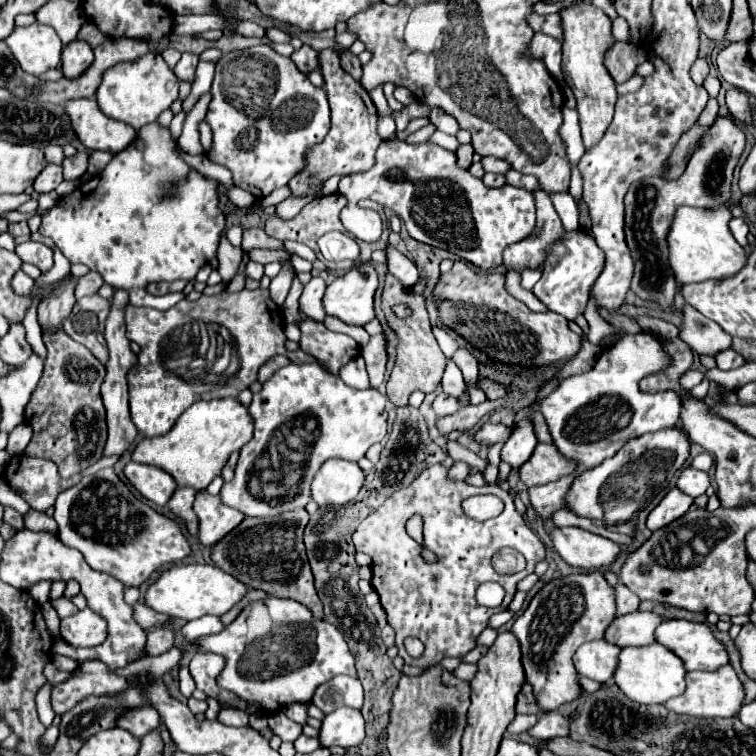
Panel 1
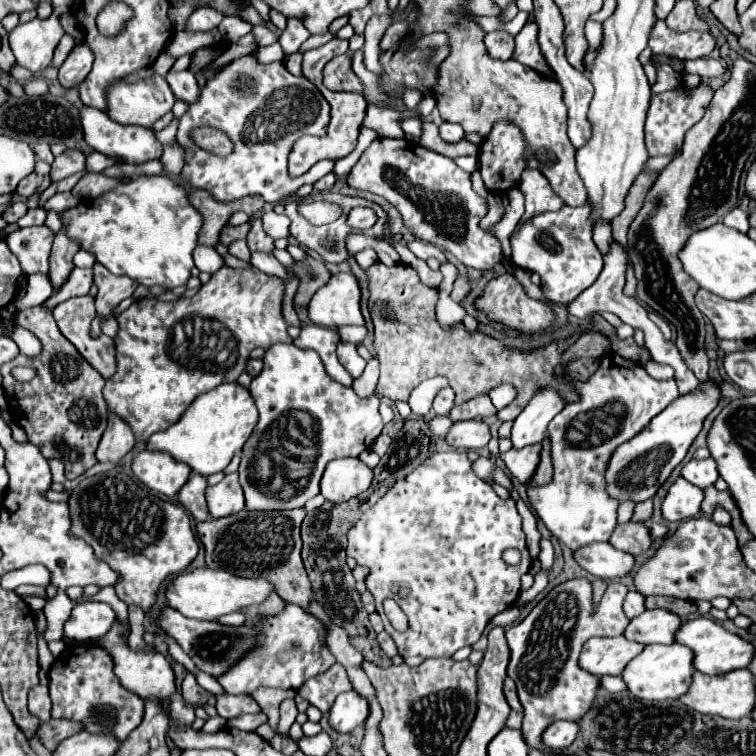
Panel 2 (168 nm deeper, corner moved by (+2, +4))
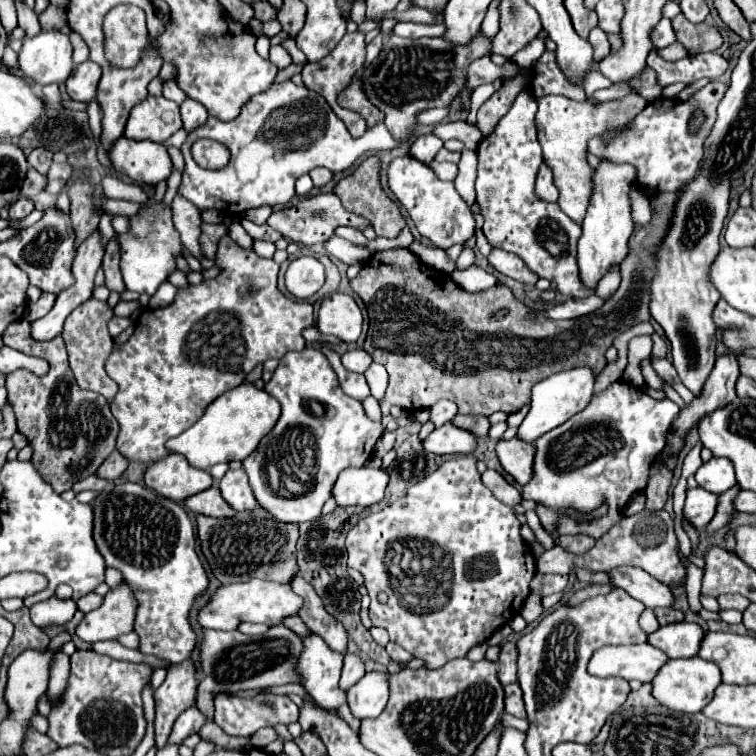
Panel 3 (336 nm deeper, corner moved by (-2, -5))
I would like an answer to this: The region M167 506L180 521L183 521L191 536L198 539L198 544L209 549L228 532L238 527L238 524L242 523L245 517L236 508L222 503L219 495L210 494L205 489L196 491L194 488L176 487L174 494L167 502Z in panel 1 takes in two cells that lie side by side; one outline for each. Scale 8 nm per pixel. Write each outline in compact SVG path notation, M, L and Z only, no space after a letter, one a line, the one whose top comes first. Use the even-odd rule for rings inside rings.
M176 487L174 494L167 502L167 506L183 524L191 536L199 537L199 518L193 509L197 491L189 487Z
M205 489L197 491L193 509L199 518L198 544L209 549L238 527L245 517L236 508L222 503L219 495L210 494Z

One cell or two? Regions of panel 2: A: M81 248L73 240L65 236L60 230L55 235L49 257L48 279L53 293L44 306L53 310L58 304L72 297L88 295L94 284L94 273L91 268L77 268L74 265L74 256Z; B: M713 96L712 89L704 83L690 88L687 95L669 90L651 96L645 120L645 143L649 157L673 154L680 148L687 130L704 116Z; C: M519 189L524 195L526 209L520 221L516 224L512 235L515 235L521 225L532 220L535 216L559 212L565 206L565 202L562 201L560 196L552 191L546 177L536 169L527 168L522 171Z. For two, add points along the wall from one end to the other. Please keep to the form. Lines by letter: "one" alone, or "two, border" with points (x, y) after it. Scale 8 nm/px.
A: two, border (74, 266), (69, 276), (53, 291)
B: one
C: one

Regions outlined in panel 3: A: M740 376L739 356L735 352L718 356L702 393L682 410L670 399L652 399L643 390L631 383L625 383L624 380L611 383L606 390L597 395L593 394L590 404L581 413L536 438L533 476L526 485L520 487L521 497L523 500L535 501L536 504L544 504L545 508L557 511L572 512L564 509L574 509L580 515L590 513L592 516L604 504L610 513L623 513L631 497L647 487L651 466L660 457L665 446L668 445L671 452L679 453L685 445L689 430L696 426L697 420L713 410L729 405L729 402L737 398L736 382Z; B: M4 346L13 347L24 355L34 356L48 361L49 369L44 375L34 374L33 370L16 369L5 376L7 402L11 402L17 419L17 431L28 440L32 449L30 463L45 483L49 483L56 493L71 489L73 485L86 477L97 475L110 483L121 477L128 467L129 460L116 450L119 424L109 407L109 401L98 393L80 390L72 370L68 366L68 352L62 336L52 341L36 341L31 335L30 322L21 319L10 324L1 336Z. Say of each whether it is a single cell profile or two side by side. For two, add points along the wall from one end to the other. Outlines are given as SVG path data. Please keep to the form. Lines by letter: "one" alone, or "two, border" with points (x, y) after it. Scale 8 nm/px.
A: two, border (681, 410), (675, 416), (665, 434), (668, 444)
B: two, border (115, 450), (97, 467), (95, 473)

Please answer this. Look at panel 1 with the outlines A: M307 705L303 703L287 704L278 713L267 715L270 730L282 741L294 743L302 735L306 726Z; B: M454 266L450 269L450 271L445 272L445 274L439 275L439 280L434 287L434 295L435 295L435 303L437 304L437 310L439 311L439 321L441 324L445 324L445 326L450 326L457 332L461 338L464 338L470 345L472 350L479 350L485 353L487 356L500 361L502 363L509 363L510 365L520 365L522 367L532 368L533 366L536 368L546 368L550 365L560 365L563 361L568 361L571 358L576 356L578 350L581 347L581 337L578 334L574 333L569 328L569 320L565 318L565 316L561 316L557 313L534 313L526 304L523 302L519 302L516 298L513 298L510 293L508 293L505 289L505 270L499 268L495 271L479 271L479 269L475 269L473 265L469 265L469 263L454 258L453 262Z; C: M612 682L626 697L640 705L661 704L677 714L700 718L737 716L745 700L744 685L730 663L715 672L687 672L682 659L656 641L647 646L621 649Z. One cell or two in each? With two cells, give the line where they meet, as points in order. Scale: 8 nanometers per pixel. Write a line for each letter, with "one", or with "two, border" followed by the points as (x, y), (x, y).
A: two, border (281, 710), (291, 720), (302, 727)
B: one
C: two, border (687, 672), (684, 677), (685, 686), (682, 693), (669, 698), (664, 704)

